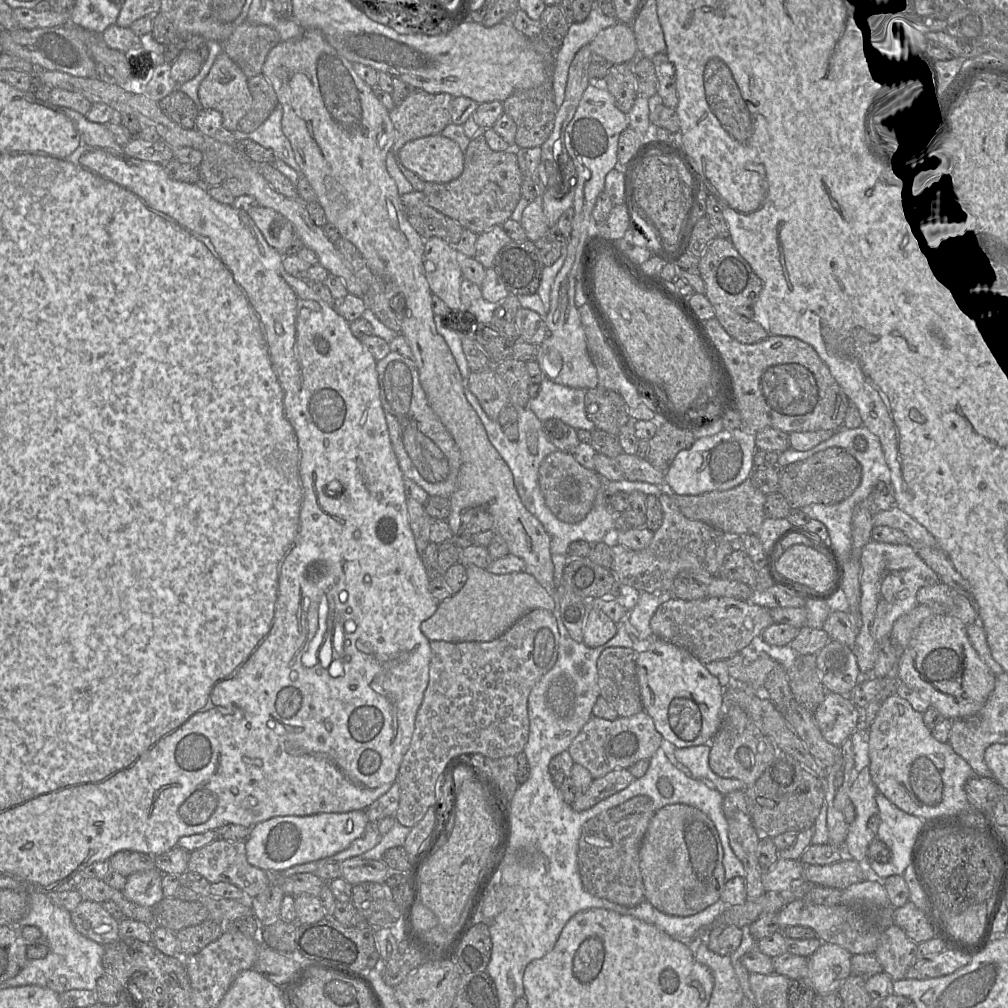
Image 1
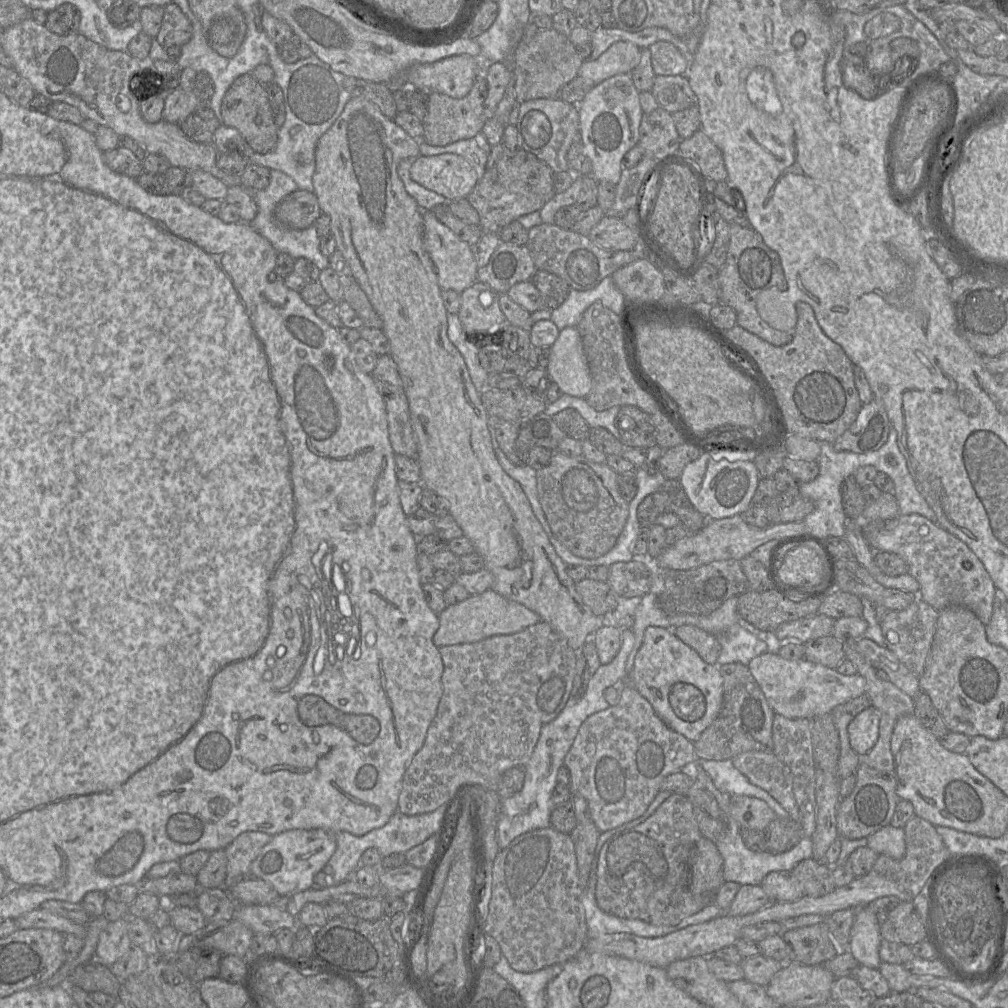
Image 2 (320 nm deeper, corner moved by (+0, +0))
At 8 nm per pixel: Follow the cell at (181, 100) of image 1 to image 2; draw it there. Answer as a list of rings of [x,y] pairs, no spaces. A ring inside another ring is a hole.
[[[198,106],[178,126],[189,139],[201,144],[213,144],[220,122],[210,106]]]

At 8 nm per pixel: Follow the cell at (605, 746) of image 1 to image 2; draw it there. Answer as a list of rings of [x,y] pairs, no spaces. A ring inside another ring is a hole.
[[[628,683],[618,687],[621,689],[618,704],[589,716],[564,758],[564,765],[570,771],[569,790],[572,795],[586,799],[590,818],[600,832],[616,829],[642,816],[659,793],[663,779],[681,772],[685,765],[696,760],[694,743],[668,727],[636,688]]]

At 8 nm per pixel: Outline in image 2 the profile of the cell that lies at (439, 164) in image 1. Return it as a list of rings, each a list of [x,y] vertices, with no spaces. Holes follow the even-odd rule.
[[[453,153],[419,155],[411,161],[409,173],[413,181],[448,201],[466,198],[478,181],[469,163]]]

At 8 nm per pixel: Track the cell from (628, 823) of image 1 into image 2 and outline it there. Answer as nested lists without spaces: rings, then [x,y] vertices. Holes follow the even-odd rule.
[[[674,792],[644,822],[615,834],[602,846],[597,862],[595,889],[599,908],[619,918],[639,919],[657,926],[674,926],[714,903],[716,894],[695,895],[689,887],[689,858],[701,837],[693,804],[686,795]]]

